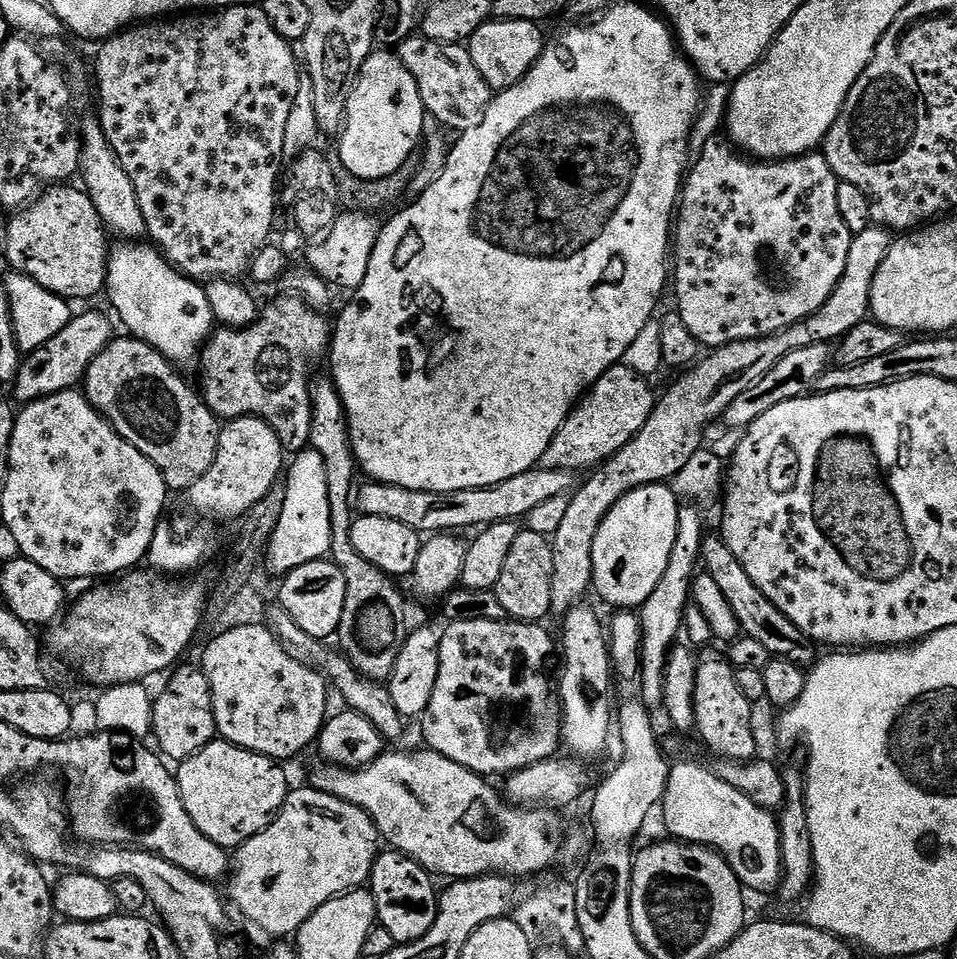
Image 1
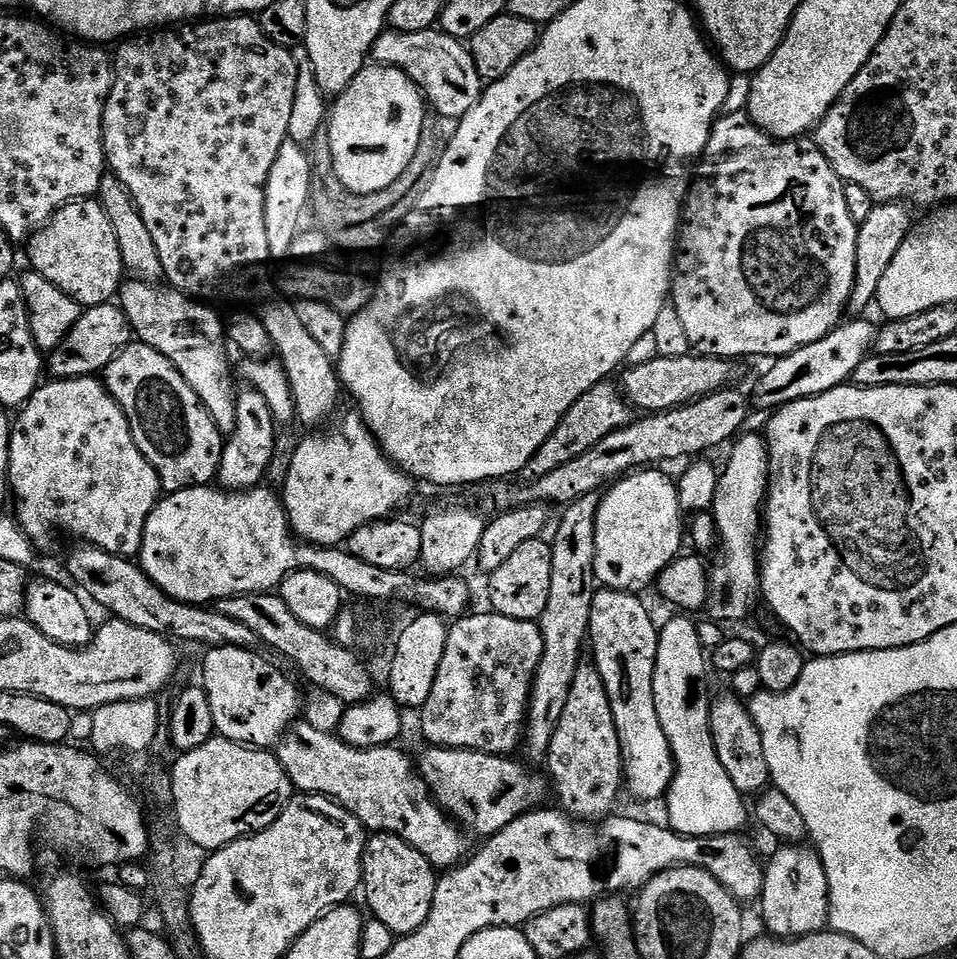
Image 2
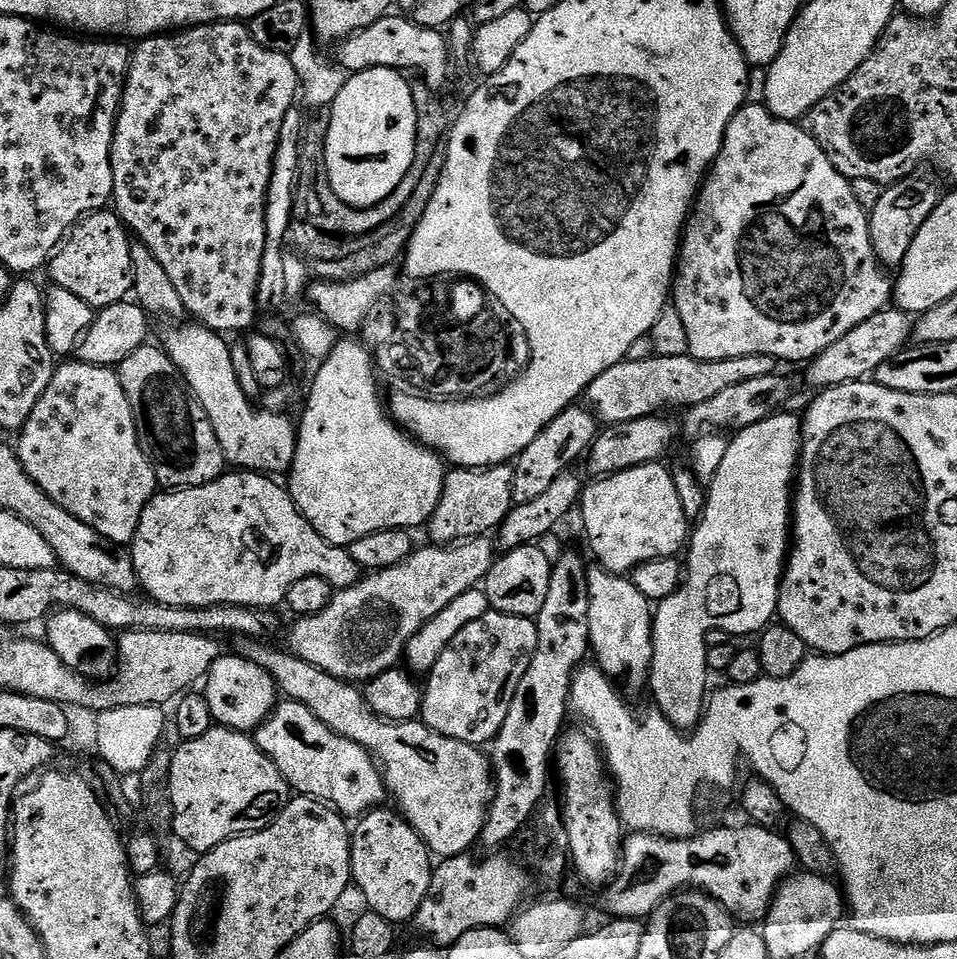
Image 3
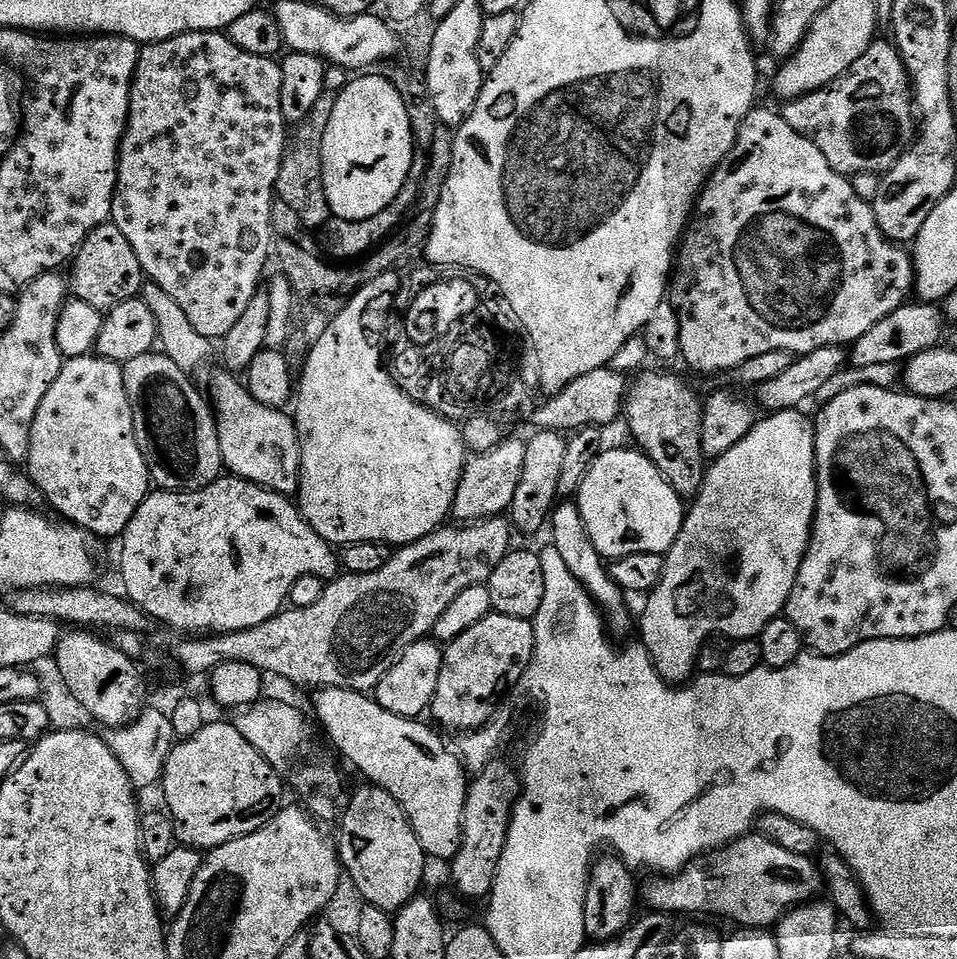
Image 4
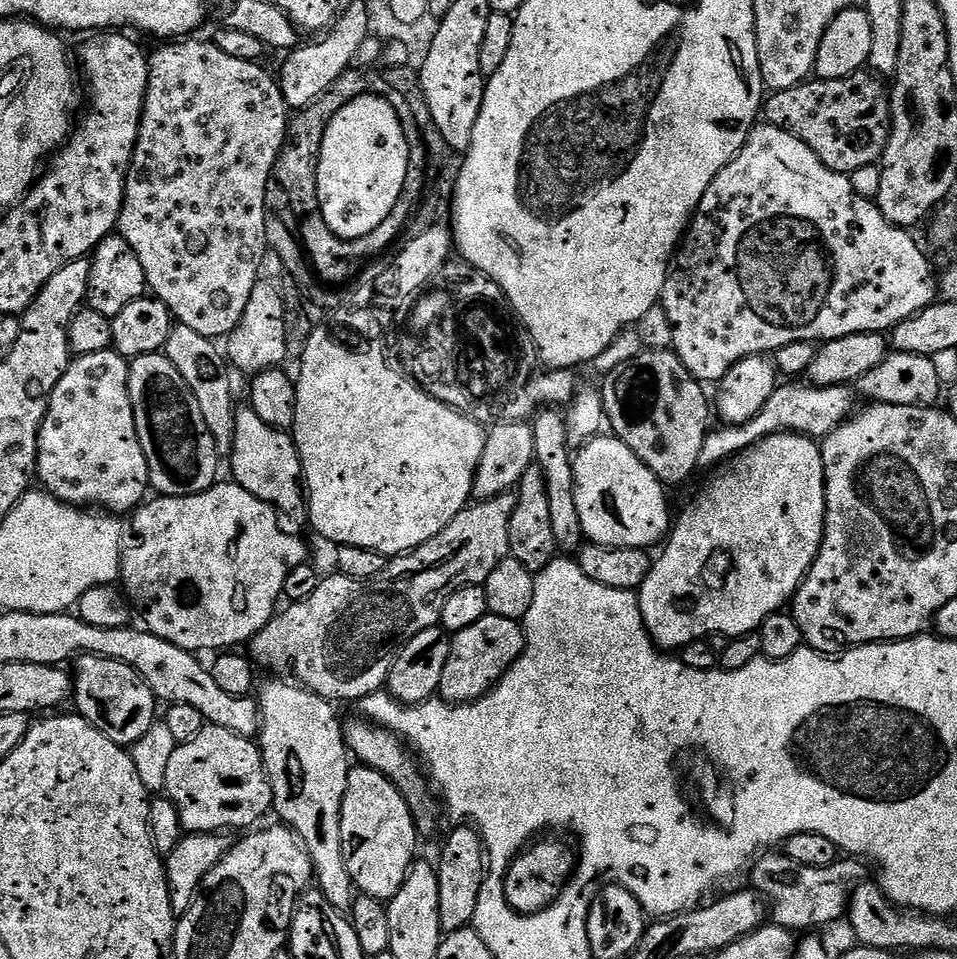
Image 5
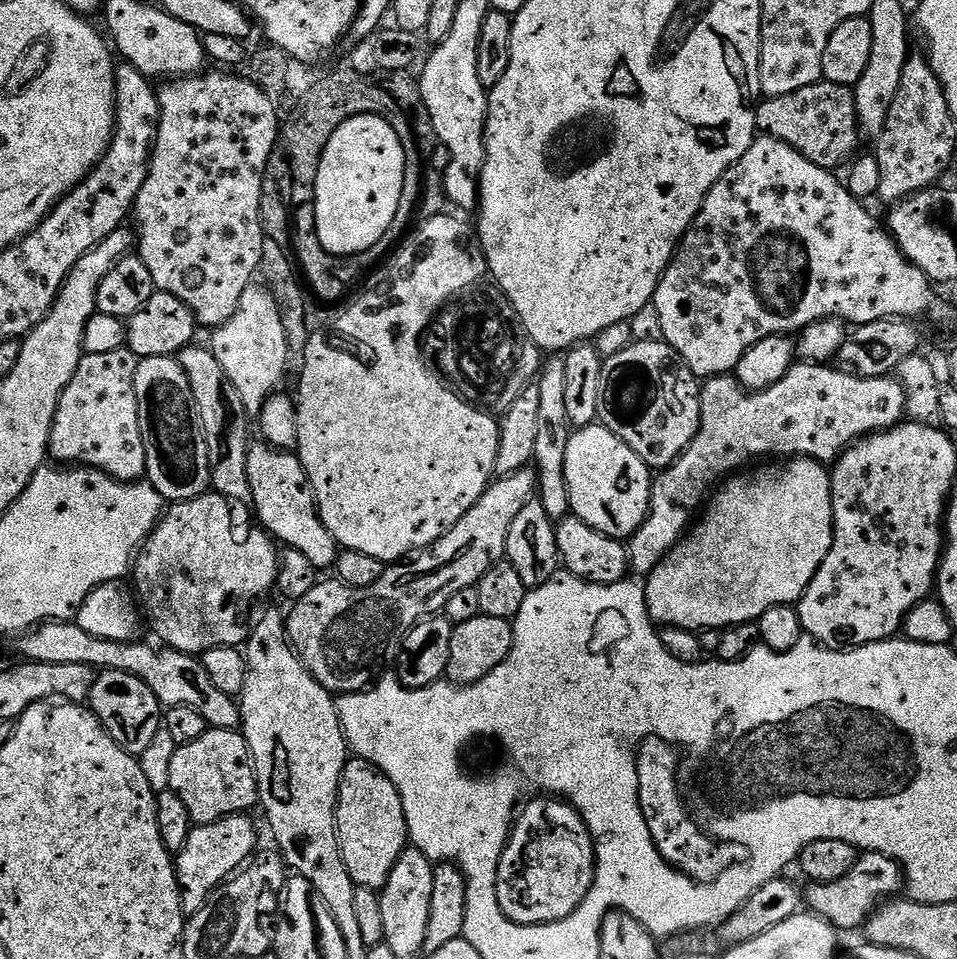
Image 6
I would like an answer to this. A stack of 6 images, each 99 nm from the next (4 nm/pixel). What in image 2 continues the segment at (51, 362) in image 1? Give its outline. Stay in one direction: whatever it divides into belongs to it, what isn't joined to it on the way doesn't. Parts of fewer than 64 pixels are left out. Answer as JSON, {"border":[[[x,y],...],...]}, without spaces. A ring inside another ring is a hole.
{"border":[[[113,302],[85,308],[81,311],[78,322],[70,330],[70,334],[54,351],[47,353],[46,368],[55,379],[69,380],[79,376],[96,376],[114,362],[117,354],[133,339],[132,327],[119,303]]]}

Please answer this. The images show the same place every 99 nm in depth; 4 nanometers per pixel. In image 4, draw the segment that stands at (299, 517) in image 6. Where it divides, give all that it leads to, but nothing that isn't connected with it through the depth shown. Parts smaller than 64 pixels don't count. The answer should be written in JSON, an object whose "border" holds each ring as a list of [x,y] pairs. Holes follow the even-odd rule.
{"border":[[[219,370],[212,376],[212,396],[210,392],[210,403],[212,405],[212,410],[216,414],[216,429],[218,430],[218,446],[222,450],[222,458],[224,459],[225,469],[231,475],[240,476],[243,480],[249,480],[254,482],[258,486],[263,488],[268,488],[272,492],[281,492],[284,496],[289,498],[295,497],[300,490],[300,435],[296,432],[296,422],[295,419],[287,411],[281,410],[279,408],[271,408],[270,406],[262,406],[262,402],[258,402],[254,399],[251,394],[249,394],[247,387],[243,383],[240,384],[235,375],[227,370]]]}

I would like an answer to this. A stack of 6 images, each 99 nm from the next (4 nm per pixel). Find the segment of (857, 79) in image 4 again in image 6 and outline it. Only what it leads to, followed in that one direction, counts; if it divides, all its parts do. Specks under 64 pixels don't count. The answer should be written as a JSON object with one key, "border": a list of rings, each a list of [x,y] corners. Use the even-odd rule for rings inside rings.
{"border":[[[821,82],[802,86],[794,94],[761,99],[756,106],[756,127],[765,136],[794,146],[810,162],[829,170],[847,165],[857,155],[862,129],[856,113],[856,94],[849,85]]]}

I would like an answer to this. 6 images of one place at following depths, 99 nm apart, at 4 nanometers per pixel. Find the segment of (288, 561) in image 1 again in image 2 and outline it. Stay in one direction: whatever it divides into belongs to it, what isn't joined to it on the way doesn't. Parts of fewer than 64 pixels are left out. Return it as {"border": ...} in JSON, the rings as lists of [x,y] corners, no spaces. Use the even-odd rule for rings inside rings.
{"border":[[[359,414],[344,416],[334,424],[327,430],[305,435],[308,437],[297,446],[296,453],[288,464],[288,477],[284,480],[284,492],[282,491],[284,508],[288,512],[293,532],[299,539],[321,546],[343,545],[348,536],[354,534],[354,530],[375,520],[391,517],[395,508],[402,507],[411,498],[414,487],[412,477],[407,472],[400,471],[384,455],[372,436],[372,431]]]}

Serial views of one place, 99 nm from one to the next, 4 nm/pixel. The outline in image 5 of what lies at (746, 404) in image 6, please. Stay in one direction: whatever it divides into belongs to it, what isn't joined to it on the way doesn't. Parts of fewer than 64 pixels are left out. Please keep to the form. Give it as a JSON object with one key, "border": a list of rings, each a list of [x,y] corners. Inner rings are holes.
{"border":[[[808,382],[784,383],[776,387],[774,394],[770,394],[770,402],[766,402],[764,409],[745,424],[724,424],[717,432],[716,429],[709,431],[702,446],[701,465],[719,466],[737,456],[739,452],[745,452],[759,440],[765,440],[767,436],[779,432],[799,432],[801,436],[823,438],[829,436],[839,424],[843,424],[853,415],[854,392],[851,387],[817,388]]]}

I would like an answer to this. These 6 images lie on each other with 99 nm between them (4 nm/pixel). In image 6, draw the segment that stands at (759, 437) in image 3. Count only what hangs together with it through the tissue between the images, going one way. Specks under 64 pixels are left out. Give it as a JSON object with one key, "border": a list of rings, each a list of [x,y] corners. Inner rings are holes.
{"border":[[[810,456],[765,464],[768,465],[757,472],[744,470],[725,479],[703,509],[705,520],[700,525],[697,523],[680,543],[674,545],[653,572],[647,573],[648,585],[643,585],[642,591],[653,625],[685,628],[694,633],[702,628],[723,630],[733,624],[759,621],[766,610],[783,604],[795,605],[804,597],[804,591],[814,574],[818,574],[826,554],[830,554],[832,477],[821,461]]]}

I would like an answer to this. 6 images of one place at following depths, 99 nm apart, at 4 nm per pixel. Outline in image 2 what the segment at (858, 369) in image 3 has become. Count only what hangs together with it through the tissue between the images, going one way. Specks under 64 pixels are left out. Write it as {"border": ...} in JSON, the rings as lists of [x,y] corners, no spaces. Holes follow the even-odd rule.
{"border":[[[868,318],[845,319],[833,332],[826,334],[826,338],[818,338],[818,342],[810,346],[802,346],[790,354],[779,357],[773,363],[776,365],[753,386],[752,392],[750,391],[751,403],[757,408],[775,410],[790,402],[798,402],[811,396],[826,394],[835,388],[845,387],[852,380],[854,370],[858,370],[859,364],[873,351],[877,331],[877,325],[875,323],[872,325]]]}

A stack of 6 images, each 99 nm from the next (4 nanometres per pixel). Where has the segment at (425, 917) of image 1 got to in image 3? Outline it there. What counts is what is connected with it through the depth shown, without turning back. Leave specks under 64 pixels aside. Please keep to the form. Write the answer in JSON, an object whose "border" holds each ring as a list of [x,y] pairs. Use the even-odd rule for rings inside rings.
{"border":[[[381,806],[365,812],[351,829],[352,884],[360,887],[371,911],[382,914],[393,926],[415,921],[418,910],[428,897],[434,857],[422,838],[403,816],[395,811],[387,812]]]}

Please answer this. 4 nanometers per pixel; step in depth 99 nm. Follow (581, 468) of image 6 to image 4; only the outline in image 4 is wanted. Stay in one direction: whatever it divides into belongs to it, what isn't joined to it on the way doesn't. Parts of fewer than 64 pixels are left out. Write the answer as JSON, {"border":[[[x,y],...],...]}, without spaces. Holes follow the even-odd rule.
{"border":[[[629,448],[601,451],[574,497],[594,550],[608,562],[630,554],[664,556],[674,546],[686,515],[685,501],[662,478],[652,459]]]}

